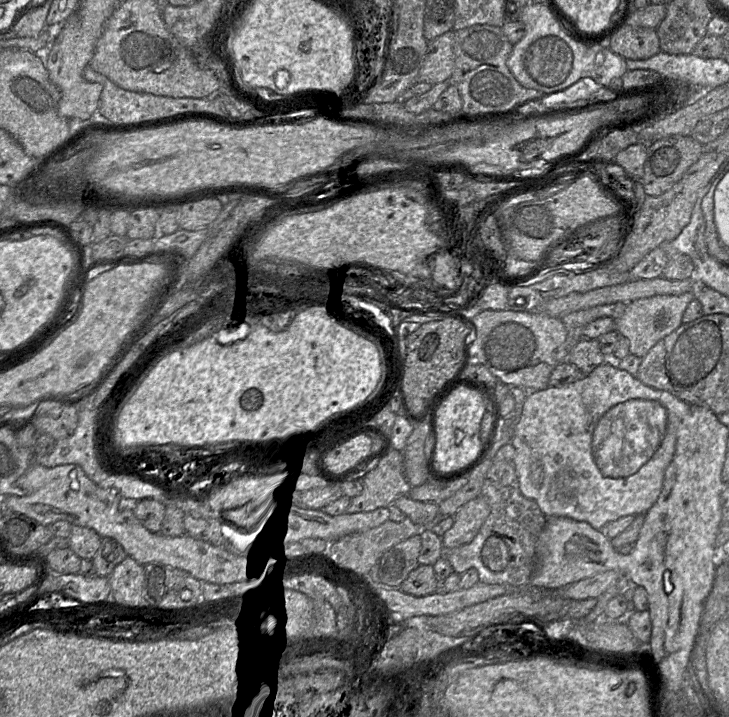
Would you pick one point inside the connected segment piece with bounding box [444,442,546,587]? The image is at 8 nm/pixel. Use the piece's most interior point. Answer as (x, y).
(503, 552)

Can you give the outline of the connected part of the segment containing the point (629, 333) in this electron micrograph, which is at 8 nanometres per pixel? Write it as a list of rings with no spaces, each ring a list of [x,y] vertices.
[[[695,291],[679,295],[654,295],[627,303],[623,315],[615,320],[615,330],[629,341],[629,352],[643,358],[662,338],[682,324],[682,316],[688,304],[695,298]]]

